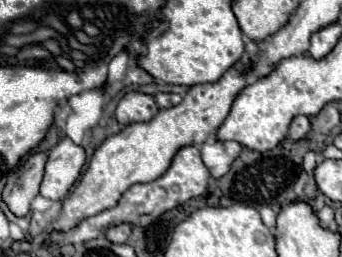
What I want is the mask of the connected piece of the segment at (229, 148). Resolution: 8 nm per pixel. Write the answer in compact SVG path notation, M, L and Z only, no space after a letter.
M211 139L211 141L201 145L203 163L211 171L213 179L219 179L219 177L227 175L227 171L231 169L231 165L239 157L239 153L241 153L241 145L235 143L235 141L219 143L217 139Z

